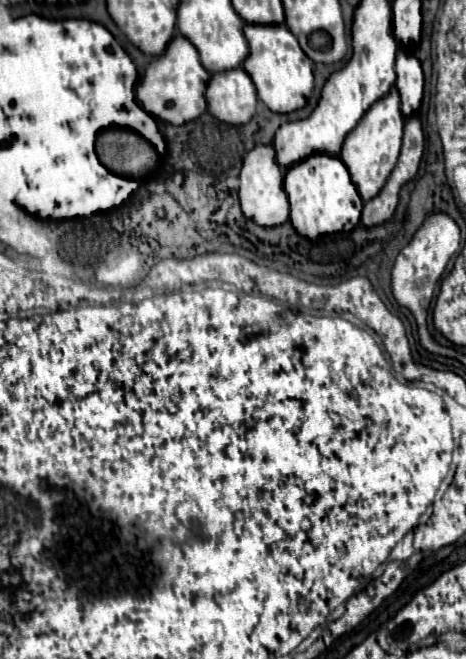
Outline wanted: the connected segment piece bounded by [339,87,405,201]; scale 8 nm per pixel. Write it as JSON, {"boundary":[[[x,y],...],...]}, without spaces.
{"boundary":[[[393,87],[393,93],[389,93],[389,97],[383,97],[381,101],[377,101],[377,105],[373,105],[373,109],[369,109],[369,113],[365,113],[365,117],[361,119],[361,125],[357,125],[357,129],[353,129],[353,133],[349,133],[349,137],[345,139],[339,157],[345,163],[345,167],[349,169],[351,181],[353,181],[353,185],[357,185],[357,191],[363,201],[377,197],[377,193],[387,183],[387,179],[397,163],[397,157],[399,157],[403,127],[405,127],[405,117],[401,117],[397,89]]]}

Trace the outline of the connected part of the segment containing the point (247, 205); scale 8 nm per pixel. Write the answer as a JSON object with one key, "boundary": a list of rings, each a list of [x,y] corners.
{"boundary":[[[257,145],[247,153],[241,167],[241,187],[239,187],[239,199],[241,199],[241,211],[247,219],[255,221],[261,227],[279,227],[285,221],[289,221],[289,201],[287,193],[283,189],[283,171],[277,165],[275,151],[271,145]]]}

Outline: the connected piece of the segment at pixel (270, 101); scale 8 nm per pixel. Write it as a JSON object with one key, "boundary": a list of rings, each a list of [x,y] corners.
{"boundary":[[[245,25],[245,37],[249,41],[249,61],[245,61],[243,69],[253,77],[257,85],[257,97],[275,113],[291,113],[303,109],[307,99],[313,93],[315,75],[313,75],[313,61],[305,57],[299,41],[289,33],[287,25],[281,29],[261,29],[261,25]]]}

